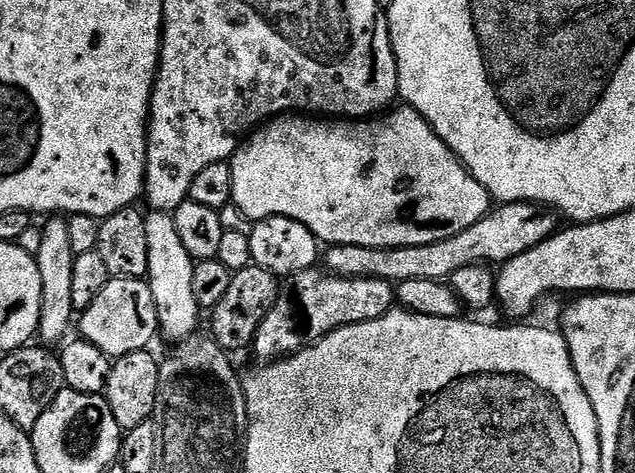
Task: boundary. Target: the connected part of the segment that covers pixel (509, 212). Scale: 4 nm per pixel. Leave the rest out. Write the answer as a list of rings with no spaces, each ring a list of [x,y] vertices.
[[[506,202],[490,209],[471,228],[451,236],[447,240],[439,240],[435,244],[422,246],[392,246],[391,248],[363,248],[355,244],[329,246],[323,254],[323,266],[328,273],[338,274],[341,278],[378,278],[394,284],[403,280],[447,280],[455,272],[468,266],[500,264],[519,256],[519,252],[527,252],[527,248],[535,248],[543,240],[547,240],[559,229],[559,218],[550,207],[540,206],[538,202]]]

